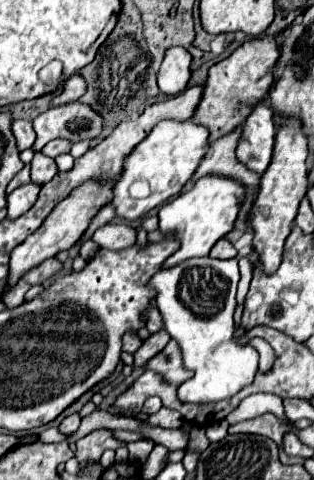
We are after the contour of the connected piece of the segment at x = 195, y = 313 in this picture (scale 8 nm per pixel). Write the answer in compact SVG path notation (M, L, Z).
M193 257L171 269L161 269L151 285L157 289L155 305L161 311L165 331L179 341L185 369L195 375L179 385L179 399L185 403L211 403L233 397L255 379L259 353L253 347L239 347L233 339L235 293L239 283L237 257L229 261Z

